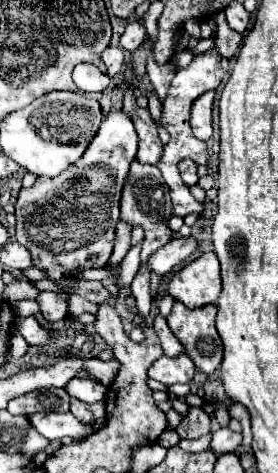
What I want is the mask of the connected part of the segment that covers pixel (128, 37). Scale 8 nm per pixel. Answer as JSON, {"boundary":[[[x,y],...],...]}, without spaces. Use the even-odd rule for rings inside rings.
{"boundary":[[[130,22],[120,38],[120,46],[128,52],[134,52],[142,46],[142,42],[146,40],[146,26],[142,22]]]}

